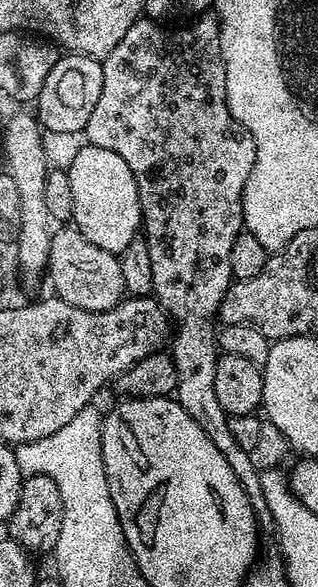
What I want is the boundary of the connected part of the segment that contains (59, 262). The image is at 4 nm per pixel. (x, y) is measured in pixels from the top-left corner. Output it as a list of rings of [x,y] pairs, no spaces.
[[[61,226],[54,231],[47,280],[53,283],[52,291],[60,300],[79,306],[79,310],[111,310],[126,295],[120,259],[114,253],[95,246],[95,242],[87,242],[85,235],[75,226]]]

